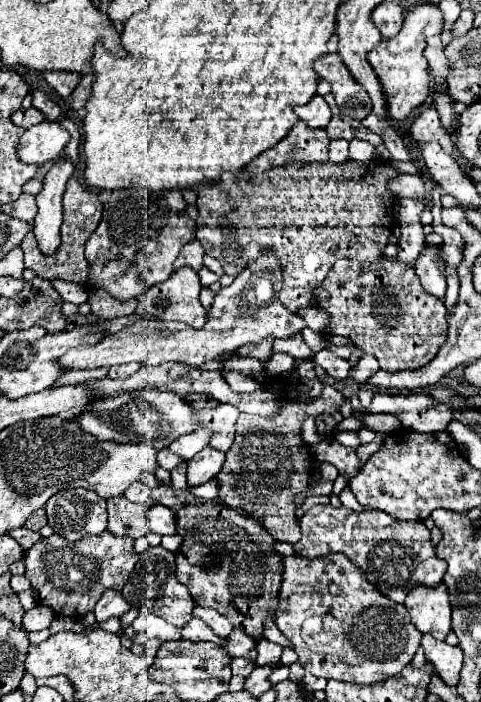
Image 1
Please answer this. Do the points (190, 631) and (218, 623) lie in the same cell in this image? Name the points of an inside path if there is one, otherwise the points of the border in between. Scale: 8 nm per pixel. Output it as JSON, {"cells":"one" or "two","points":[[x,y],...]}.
{"cells":"two","points":[[193,618],[198,618],[199,620],[204,621],[204,623],[208,625],[208,627],[212,629],[212,631],[219,638],[222,639]]}

